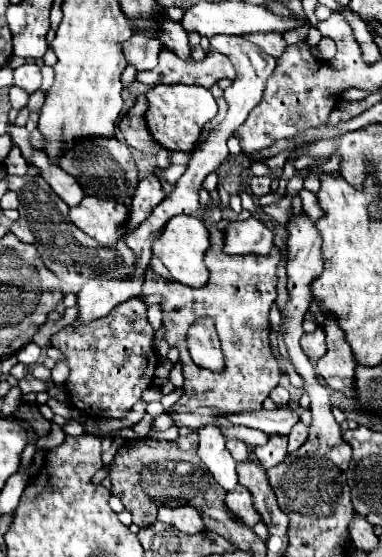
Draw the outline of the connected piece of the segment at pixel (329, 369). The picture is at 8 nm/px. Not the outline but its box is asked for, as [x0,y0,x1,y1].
[317,315,355,397]

